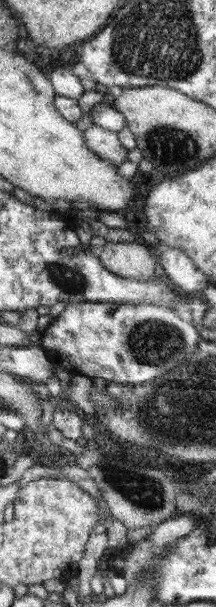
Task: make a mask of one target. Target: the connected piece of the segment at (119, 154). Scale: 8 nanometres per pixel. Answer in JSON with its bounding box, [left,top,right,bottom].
[85,124,128,165]

